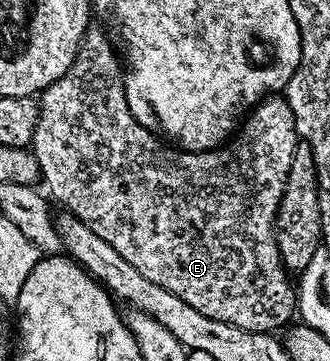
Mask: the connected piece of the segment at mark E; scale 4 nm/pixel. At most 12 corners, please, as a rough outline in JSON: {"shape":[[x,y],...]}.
{"shape":[[87,29],[37,99],[41,181],[212,320],[285,327],[294,149],[267,96],[183,152]]}

